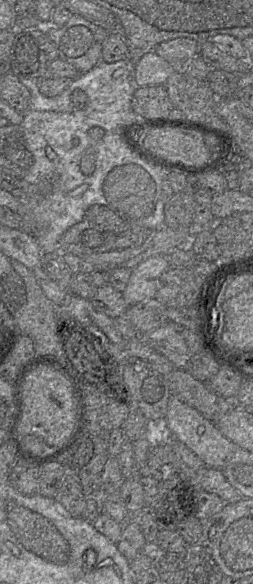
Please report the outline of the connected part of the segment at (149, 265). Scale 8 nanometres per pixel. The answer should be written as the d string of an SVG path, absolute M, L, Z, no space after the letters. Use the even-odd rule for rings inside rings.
M155 255L132 269L128 284L122 292L128 306L154 299L159 279L169 266L164 255Z

